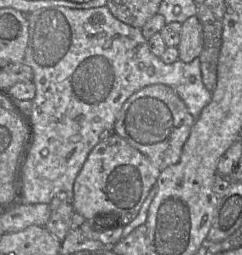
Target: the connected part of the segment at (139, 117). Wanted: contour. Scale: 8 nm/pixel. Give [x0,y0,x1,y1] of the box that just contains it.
[114,84,195,171]

